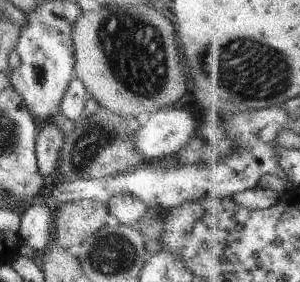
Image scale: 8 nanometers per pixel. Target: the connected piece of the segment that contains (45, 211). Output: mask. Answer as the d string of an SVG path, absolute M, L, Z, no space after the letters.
M33 203L23 212L20 221L19 235L23 244L41 252L47 249L51 238L51 210L45 203Z

